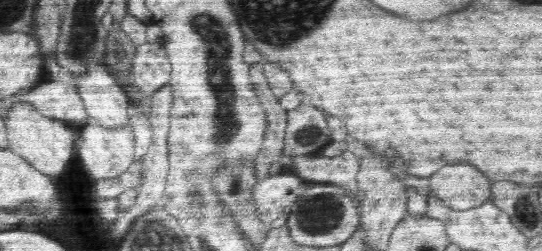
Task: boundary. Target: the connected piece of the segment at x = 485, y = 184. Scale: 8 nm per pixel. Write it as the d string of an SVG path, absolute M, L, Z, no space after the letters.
M470 164L444 166L427 179L432 196L452 210L472 210L492 199L492 181Z

